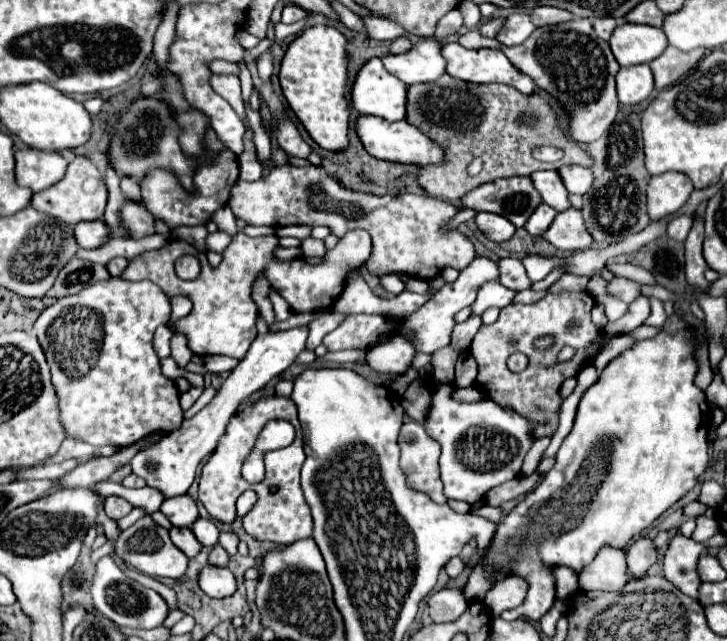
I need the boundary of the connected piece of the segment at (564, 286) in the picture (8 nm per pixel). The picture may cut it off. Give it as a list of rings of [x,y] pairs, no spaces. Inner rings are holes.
[[[562,275],[558,281],[550,285],[550,293],[560,293],[560,291],[584,291],[588,283],[588,277],[578,277],[578,275]]]

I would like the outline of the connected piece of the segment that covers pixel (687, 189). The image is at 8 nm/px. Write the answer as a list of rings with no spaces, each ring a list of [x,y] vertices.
[[[668,171],[652,177],[646,189],[646,209],[650,221],[662,219],[668,213],[678,211],[692,191],[692,181],[682,173]]]

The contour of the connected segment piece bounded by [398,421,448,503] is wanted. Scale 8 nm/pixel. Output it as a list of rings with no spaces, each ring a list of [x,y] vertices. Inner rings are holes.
[[[410,421],[404,425],[400,431],[400,467],[408,477],[408,485],[424,491],[430,495],[432,501],[436,503],[446,503],[448,499],[442,493],[442,481],[438,473],[438,457],[440,457],[440,445],[436,445],[436,439],[428,437],[426,429]]]

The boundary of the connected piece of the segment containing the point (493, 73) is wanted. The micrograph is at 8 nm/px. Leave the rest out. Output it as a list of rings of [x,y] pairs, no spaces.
[[[444,43],[442,45],[444,59],[448,61],[446,73],[478,85],[488,83],[504,83],[518,89],[524,95],[530,95],[536,85],[530,77],[522,75],[512,67],[508,57],[496,49],[464,49],[460,43]]]

